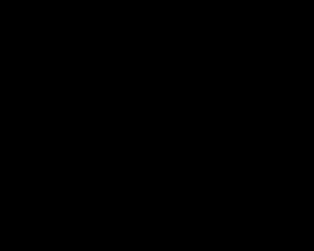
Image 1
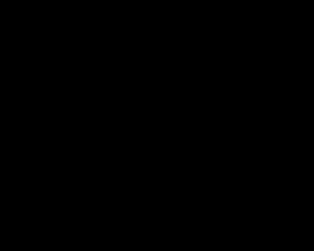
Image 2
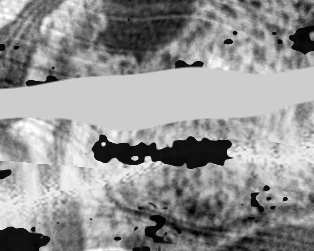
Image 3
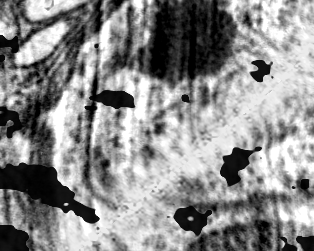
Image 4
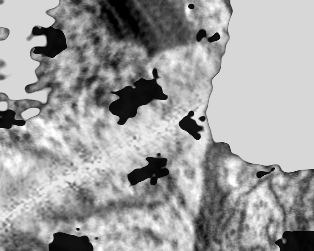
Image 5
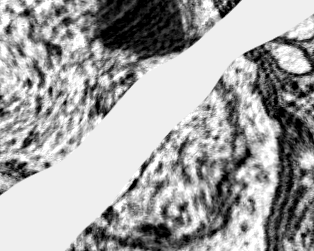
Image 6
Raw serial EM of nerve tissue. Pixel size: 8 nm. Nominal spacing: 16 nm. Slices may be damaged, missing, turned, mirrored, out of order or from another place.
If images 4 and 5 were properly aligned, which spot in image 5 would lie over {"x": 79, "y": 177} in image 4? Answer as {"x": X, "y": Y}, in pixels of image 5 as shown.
{"x": 178, "y": 190}

